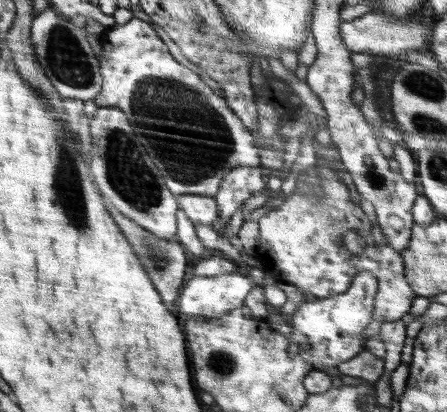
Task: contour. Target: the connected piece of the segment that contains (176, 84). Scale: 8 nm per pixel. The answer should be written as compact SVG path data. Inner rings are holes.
M133 17L124 26L114 24L107 28L98 40L103 47L102 58L98 58L103 86L93 101L98 107L118 107L125 112L142 146L164 178L166 188L175 197L184 194L214 197L221 190L222 179L230 169L238 166L261 167L258 147L241 117L198 75L171 56L150 24Z

